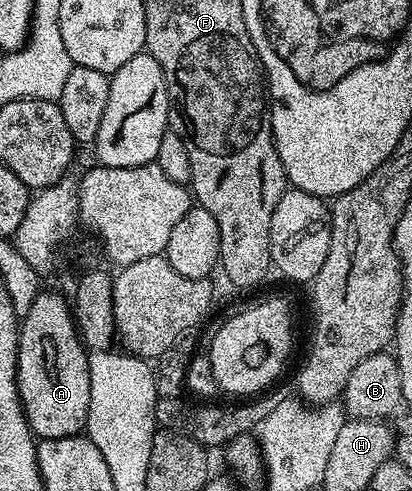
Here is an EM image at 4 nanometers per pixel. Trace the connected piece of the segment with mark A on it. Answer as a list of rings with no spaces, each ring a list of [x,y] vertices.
[[[38,291],[17,334],[17,389],[34,437],[67,438],[86,431],[91,406],[89,352],[77,330],[71,304],[57,292]]]

